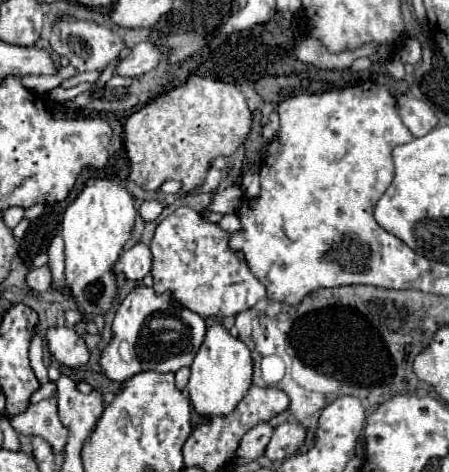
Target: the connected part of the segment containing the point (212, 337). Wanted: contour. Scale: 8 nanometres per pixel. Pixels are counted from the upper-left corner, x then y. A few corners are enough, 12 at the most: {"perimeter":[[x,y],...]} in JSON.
{"perimeter":[[223,325],[207,329],[187,391],[203,417],[229,415],[253,359]]}

